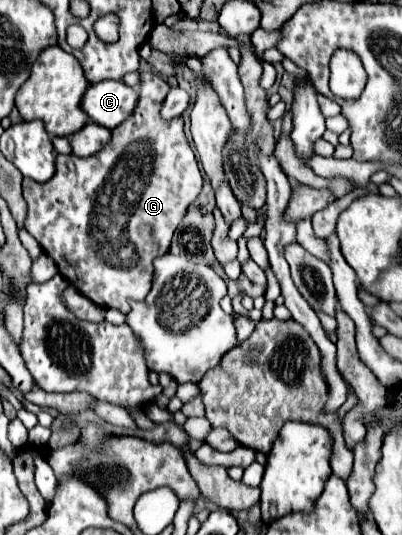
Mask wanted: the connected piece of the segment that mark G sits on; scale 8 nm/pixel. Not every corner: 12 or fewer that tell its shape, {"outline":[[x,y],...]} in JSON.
{"outline":[[169,85],[23,179],[25,229],[99,307],[143,301],[203,187]]}

